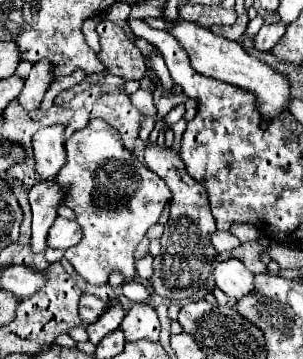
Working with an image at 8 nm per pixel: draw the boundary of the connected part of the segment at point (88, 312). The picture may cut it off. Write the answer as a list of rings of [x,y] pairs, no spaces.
[[[83,294],[81,296],[81,302],[79,302],[79,312],[81,312],[81,318],[85,320],[85,324],[91,324],[91,322],[97,322],[101,312],[107,310],[107,302],[103,302],[101,298],[97,296],[91,296],[91,294]]]

